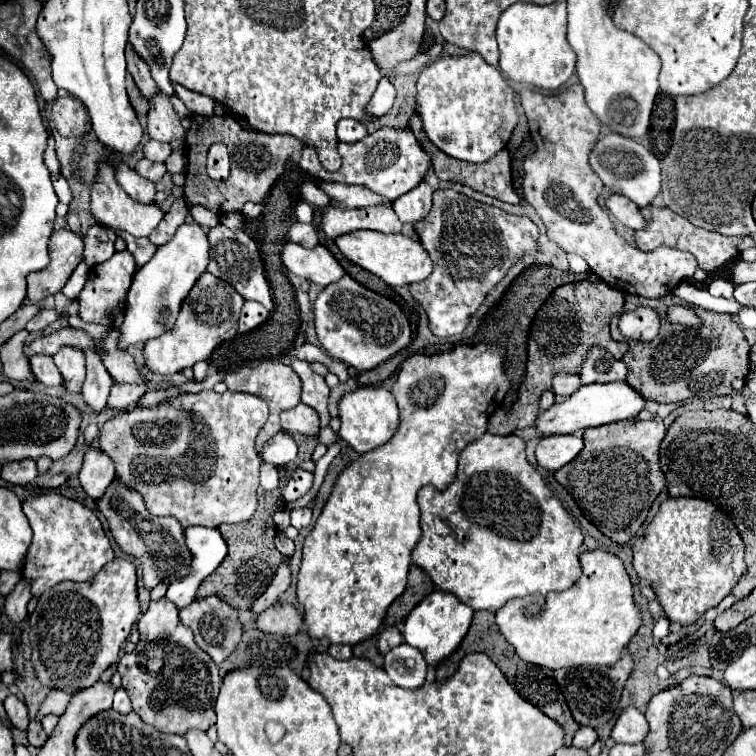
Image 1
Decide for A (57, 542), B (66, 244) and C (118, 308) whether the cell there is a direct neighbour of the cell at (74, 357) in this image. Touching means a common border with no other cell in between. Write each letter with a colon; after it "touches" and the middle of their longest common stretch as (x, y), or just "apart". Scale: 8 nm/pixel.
A: apart
B: apart
C: apart

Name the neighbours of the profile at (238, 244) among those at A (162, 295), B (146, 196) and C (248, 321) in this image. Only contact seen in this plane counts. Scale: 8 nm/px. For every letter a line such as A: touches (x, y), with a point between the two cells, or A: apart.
A: touches (209, 250)
B: apart
C: touches (259, 303)

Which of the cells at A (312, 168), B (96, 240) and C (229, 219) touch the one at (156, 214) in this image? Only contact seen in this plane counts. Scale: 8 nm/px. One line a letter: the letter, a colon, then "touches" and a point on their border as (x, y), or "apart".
A: apart
B: touches (106, 227)
C: apart

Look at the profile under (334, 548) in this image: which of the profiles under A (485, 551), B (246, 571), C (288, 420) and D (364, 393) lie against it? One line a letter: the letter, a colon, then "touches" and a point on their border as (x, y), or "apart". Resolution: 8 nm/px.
A: touches (437, 489)
B: apart
C: apart
D: touches (395, 430)

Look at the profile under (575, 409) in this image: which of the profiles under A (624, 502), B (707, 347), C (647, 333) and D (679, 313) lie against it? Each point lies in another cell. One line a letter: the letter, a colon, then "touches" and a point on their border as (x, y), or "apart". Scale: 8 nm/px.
A: touches (613, 422)
B: touches (635, 389)
C: apart
D: apart

